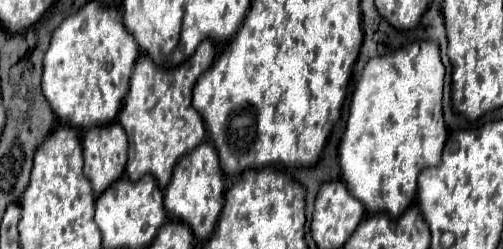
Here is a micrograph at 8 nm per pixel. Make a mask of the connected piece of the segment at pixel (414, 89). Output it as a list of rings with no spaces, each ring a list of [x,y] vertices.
[[[433,40],[411,42],[393,54],[373,58],[365,64],[351,96],[349,120],[339,144],[339,164],[345,184],[351,188],[353,196],[363,200],[367,212],[399,216],[399,212],[413,202],[419,172],[439,164],[439,154],[447,140],[443,120],[443,76],[445,66],[439,58],[439,46]]]

